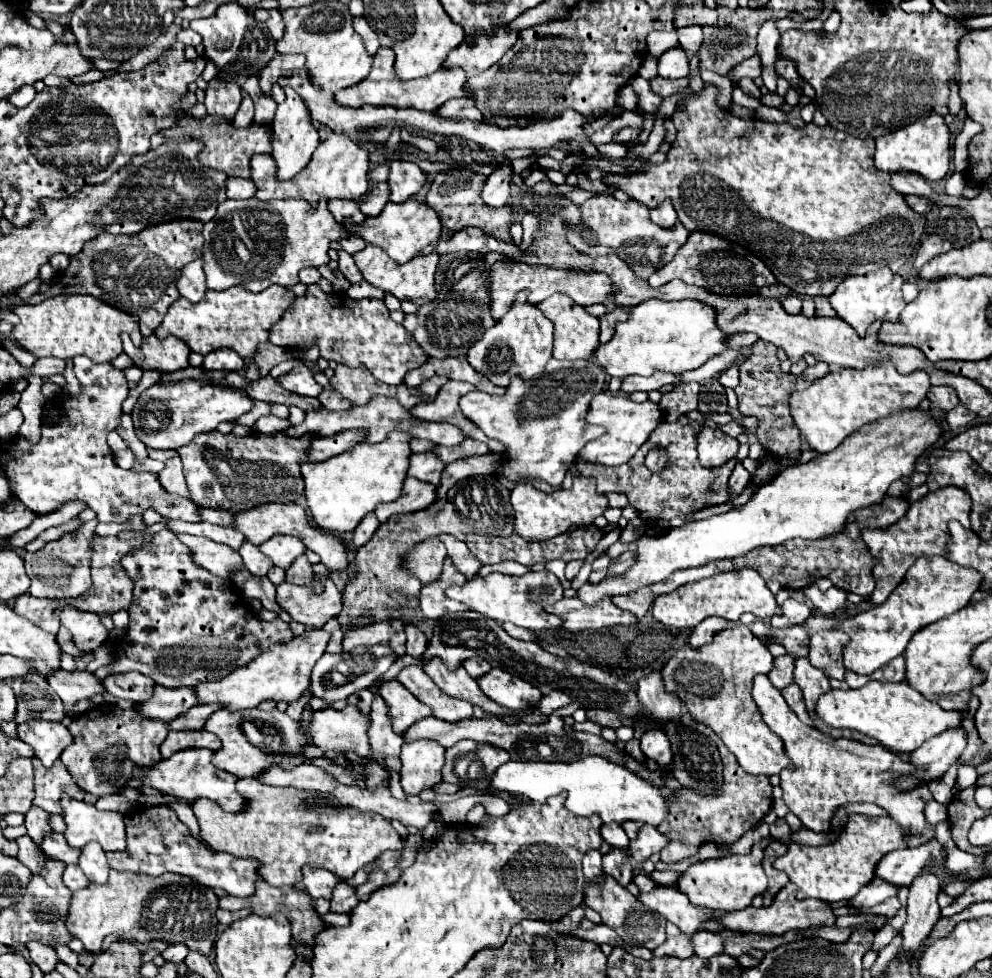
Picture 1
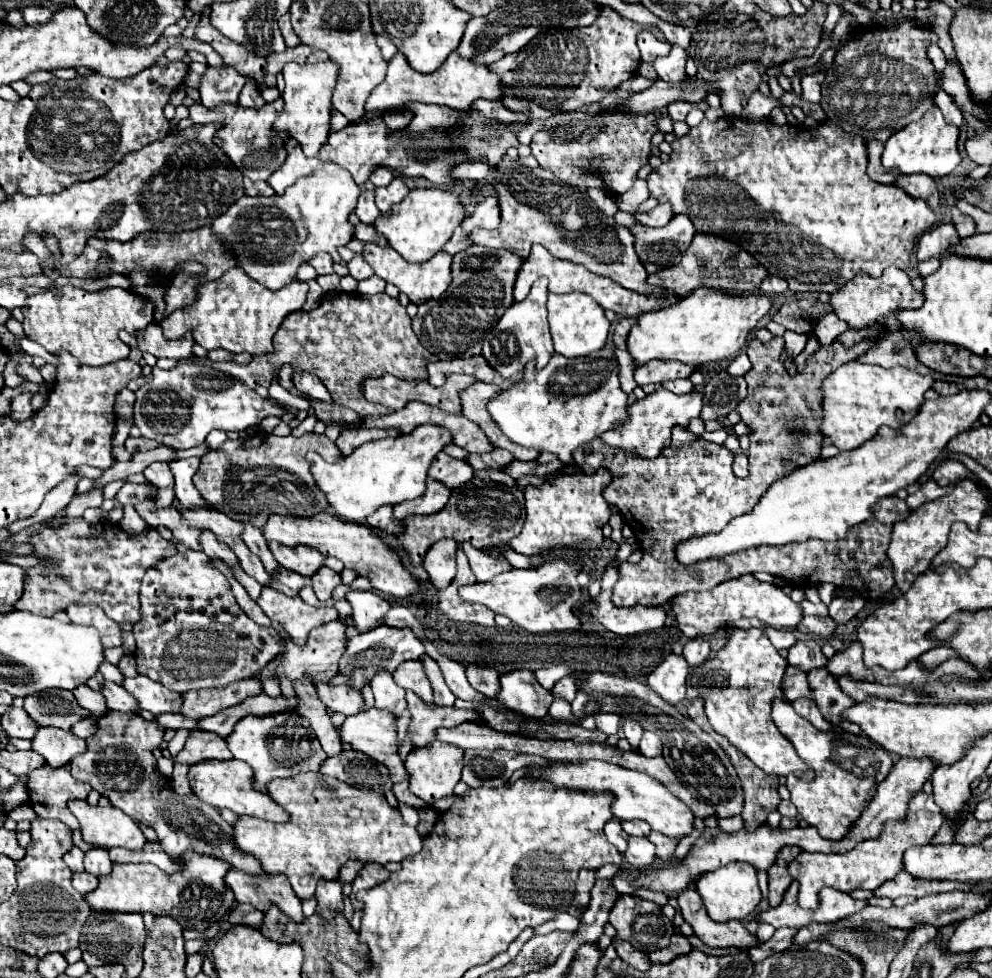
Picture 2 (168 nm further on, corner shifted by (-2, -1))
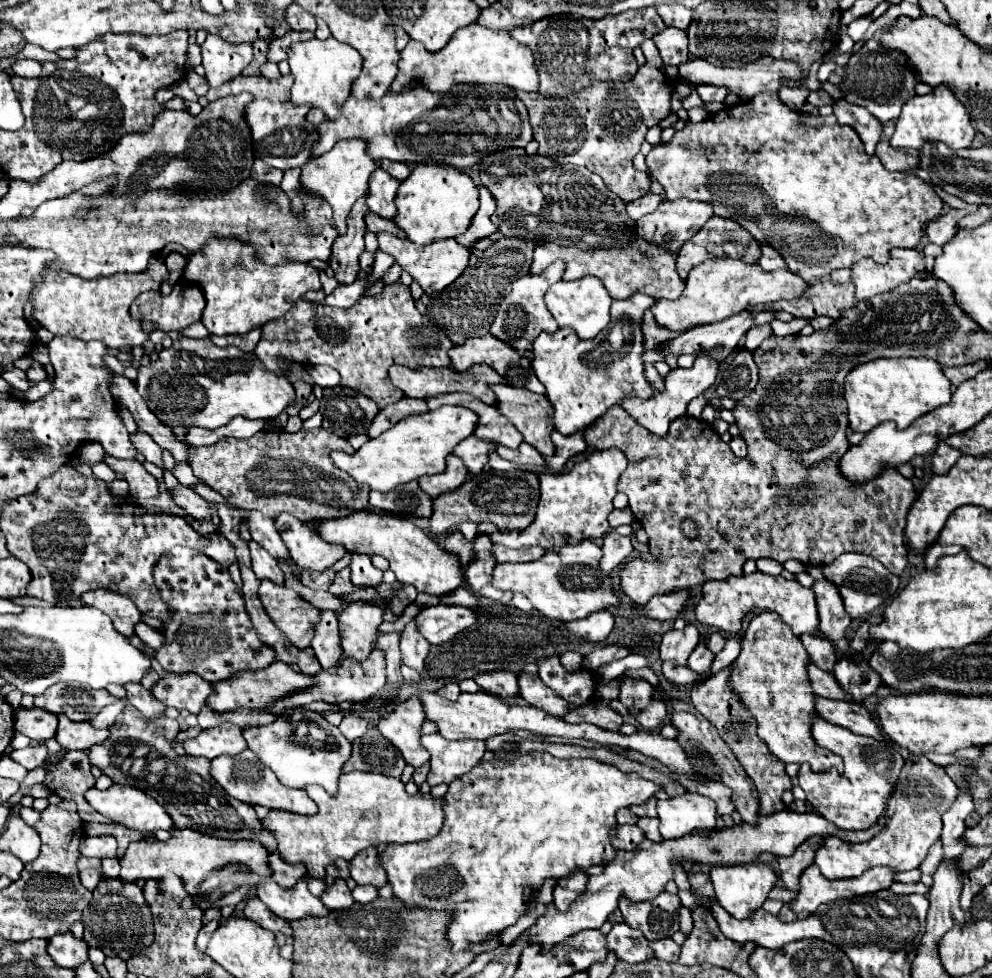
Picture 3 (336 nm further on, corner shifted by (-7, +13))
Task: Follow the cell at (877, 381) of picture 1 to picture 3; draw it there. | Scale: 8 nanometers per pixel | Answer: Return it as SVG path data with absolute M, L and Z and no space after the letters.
M874 359L854 367L844 383L850 429L860 433L868 433L884 421L894 421L904 429L920 415L948 403L950 397L950 381L940 363L932 359Z

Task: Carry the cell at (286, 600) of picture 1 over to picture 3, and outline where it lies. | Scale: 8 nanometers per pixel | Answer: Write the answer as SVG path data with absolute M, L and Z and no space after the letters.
M270 579L260 583L258 597L270 619L286 633L294 647L304 649L310 645L316 625L320 623L320 609L296 595L292 589L276 585Z

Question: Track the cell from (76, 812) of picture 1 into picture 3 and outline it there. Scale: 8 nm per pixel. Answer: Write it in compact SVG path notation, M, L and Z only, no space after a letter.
M112 785L106 791L100 791L96 787L86 791L86 801L104 817L132 829L132 831L140 831L140 833L154 833L158 829L172 829L172 819L168 817L168 813L164 809L160 809L160 805L148 797L144 791L130 787L130 785Z

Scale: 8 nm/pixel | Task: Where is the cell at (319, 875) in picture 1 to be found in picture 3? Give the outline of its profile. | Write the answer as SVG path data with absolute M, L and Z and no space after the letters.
M334 879L334 883L320 895L320 899L330 911L348 909L348 905L352 905L352 895L344 879Z

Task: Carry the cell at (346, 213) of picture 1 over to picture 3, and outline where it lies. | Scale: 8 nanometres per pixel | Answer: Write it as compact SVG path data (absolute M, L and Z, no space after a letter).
M368 213L366 215L366 225L368 225L368 231L372 233L380 233L380 231L388 231L388 233L398 233L400 229L394 225L394 221L390 219L384 219L376 213Z

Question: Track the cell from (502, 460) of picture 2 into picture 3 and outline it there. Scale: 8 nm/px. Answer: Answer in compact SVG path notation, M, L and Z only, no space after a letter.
M522 443L518 449L508 449L508 447L496 447L496 453L502 459L514 461L514 463L522 463L522 465L536 465L536 467L544 467L544 459L542 455L538 455L536 449L532 449L532 445Z

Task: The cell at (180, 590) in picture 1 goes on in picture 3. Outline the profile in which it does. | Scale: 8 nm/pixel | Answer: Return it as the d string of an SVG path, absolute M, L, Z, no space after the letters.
M172 547L154 565L154 581L170 611L170 619L160 631L164 643L154 657L168 673L198 673L214 683L244 669L264 669L276 661L276 651L260 641L250 621L244 595L218 561L196 549Z

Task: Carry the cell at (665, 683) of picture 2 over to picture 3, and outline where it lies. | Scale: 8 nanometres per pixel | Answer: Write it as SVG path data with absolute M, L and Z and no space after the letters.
M688 623L684 631L670 629L662 635L660 643L660 659L662 661L672 661L676 665L686 665L692 649L700 641L700 631L696 625Z

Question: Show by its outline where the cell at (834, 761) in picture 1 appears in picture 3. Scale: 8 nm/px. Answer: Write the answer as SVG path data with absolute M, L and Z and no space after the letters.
M818 715L812 717L812 737L818 745L842 755L844 773L840 775L836 769L830 769L828 773L814 773L808 765L802 765L798 773L798 783L804 789L808 803L814 807L818 815L822 815L840 829L860 831L872 827L876 819L886 811L888 795L898 779L898 771L902 769L902 759L900 763L894 757L888 759L888 763L878 763L882 761L882 755L880 751L876 751L874 739L856 735L840 725L832 725Z

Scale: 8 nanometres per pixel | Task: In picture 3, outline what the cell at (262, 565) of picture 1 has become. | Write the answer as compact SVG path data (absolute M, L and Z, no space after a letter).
M300 569L300 581L310 587L310 589L324 589L332 583L334 571L326 569L326 571L308 571L308 569Z

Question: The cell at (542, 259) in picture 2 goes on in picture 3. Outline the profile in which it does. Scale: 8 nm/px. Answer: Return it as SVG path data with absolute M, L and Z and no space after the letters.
M636 237L636 241L628 249L614 247L614 249L590 249L590 251L582 251L574 245L558 245L558 243L544 241L542 245L536 245L534 249L534 261L532 261L530 273L538 275L556 259L566 263L566 271L562 275L564 281L574 281L586 275L594 275L604 283L612 299L630 299L634 293L646 293L654 299L662 299L662 297L678 299L684 291L682 287L684 283L678 277L674 267L676 257L672 253L664 253L662 249L652 249L652 245L644 245L640 237Z

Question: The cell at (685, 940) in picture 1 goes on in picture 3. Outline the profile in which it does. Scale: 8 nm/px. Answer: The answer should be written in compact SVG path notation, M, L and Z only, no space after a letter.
M660 939L660 941L652 941L650 947L654 949L656 957L658 959L664 959L664 961L678 961L678 955L680 955L680 945L674 943L674 939Z

